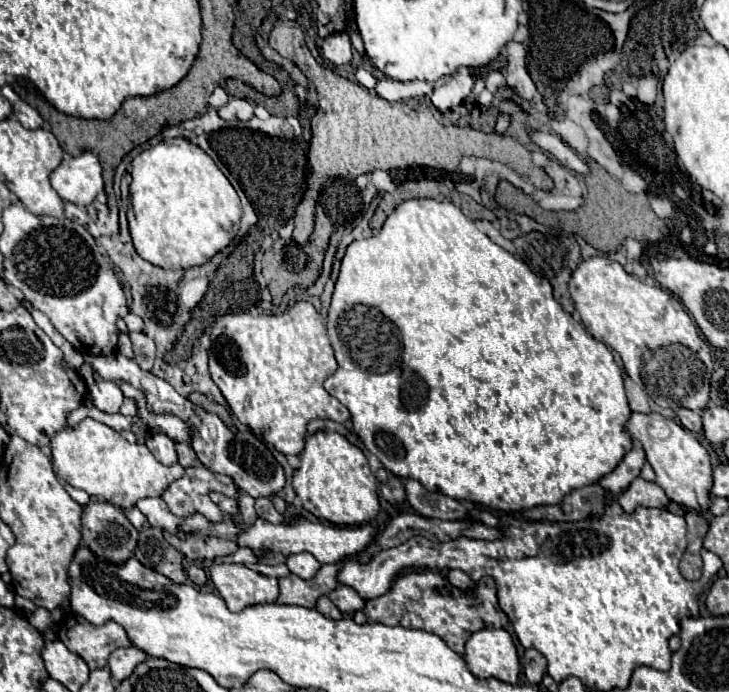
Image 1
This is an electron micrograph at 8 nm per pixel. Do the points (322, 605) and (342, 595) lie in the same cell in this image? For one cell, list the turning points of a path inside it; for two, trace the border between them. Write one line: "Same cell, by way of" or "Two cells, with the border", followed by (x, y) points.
Two cells, with the border (328, 594), (328, 597), (332, 600), (332, 603), (334, 603), (334, 605), (336, 605), (336, 607), (338, 607), (338, 609), (343, 614), (346, 615)

